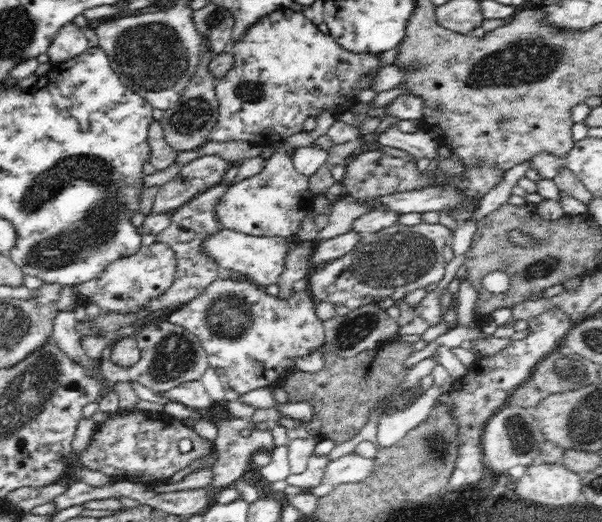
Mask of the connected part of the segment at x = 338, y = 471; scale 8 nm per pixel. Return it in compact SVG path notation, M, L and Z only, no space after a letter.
M347 454L327 464L323 479L319 485L312 488L311 493L323 497L339 484L360 482L372 472L374 459L365 458L359 454Z

